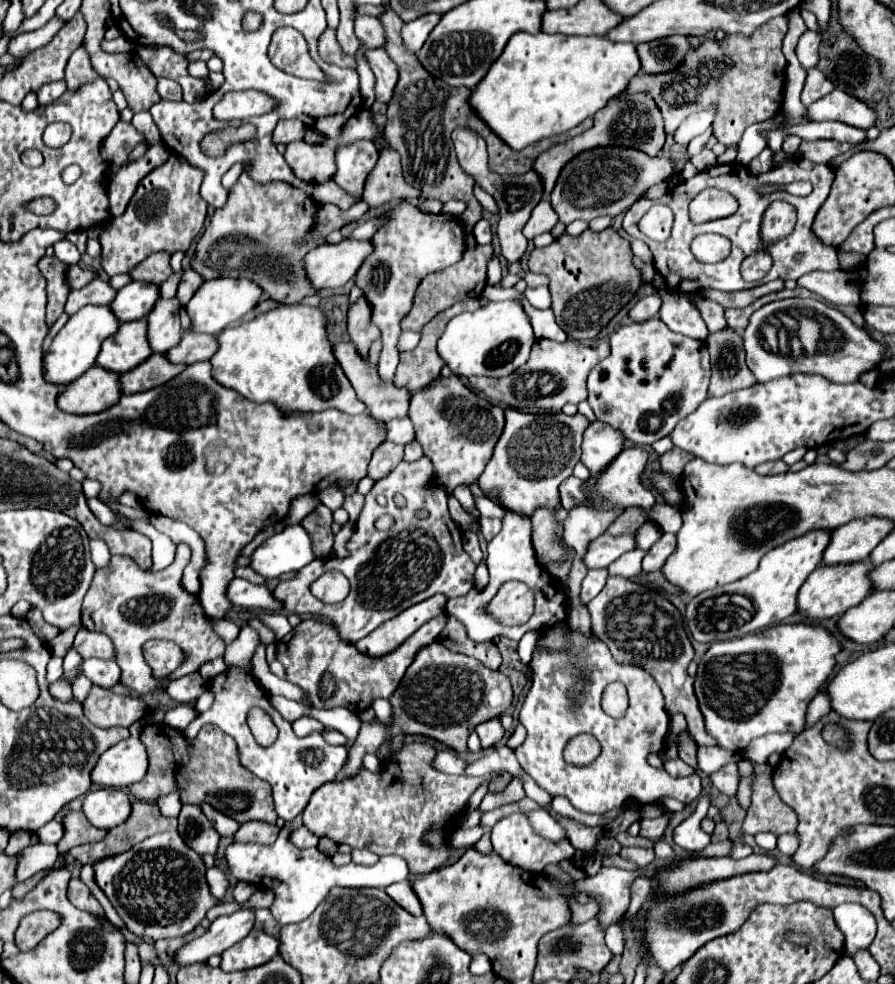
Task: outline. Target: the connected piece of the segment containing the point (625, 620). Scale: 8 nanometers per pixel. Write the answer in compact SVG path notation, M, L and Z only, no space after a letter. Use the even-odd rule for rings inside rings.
M619 576L607 578L605 588L587 604L587 608L593 622L593 634L609 646L613 658L619 664L641 666L651 672L665 696L665 710L671 716L685 716L687 730L697 744L713 746L713 738L703 728L703 716L693 694L693 680L687 674L687 666L693 660L693 646L685 634L679 610L659 592Z

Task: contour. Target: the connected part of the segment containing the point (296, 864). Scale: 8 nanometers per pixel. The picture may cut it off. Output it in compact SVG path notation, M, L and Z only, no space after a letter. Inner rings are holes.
M281 828L277 840L269 846L261 844L229 844L225 850L225 860L229 866L229 872L243 882L249 882L253 886L267 886L275 895L275 901L270 911L279 924L297 924L305 920L319 902L327 896L329 888L333 886L347 886L347 888L387 888L393 882L401 882L409 878L409 866L403 858L397 856L381 856L377 864L373 866L333 866L331 858L323 854L319 848L307 848L299 850L293 844L289 844L289 828Z

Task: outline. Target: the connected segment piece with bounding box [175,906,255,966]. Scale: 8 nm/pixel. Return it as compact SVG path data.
M243 906L235 914L219 916L215 922L211 922L209 930L201 936L185 944L177 950L175 960L179 966L195 964L195 962L207 962L213 954L223 954L233 944L241 942L255 926L255 910L249 906Z

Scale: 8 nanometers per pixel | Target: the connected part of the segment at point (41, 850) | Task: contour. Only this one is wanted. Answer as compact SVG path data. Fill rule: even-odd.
M31 844L23 848L17 854L17 870L15 870L15 880L25 882L27 878L53 868L53 864L59 860L59 852L55 844Z

